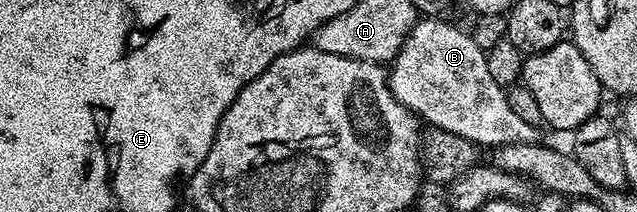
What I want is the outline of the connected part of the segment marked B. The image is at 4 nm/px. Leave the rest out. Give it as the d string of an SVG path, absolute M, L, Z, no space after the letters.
M423 18L409 34L389 68L391 92L409 111L422 118L430 127L440 128L461 138L471 139L480 146L498 146L509 143L529 143L536 139L536 125L513 114L507 101L504 85L493 82L489 74L487 54L473 42L470 31L454 28L443 18Z

